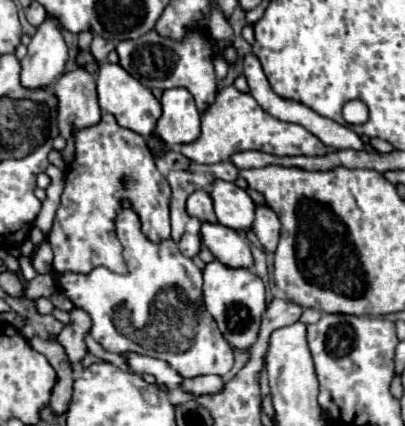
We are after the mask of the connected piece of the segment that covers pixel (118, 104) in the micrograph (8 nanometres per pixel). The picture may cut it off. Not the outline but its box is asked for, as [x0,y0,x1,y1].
[98,64,162,136]

